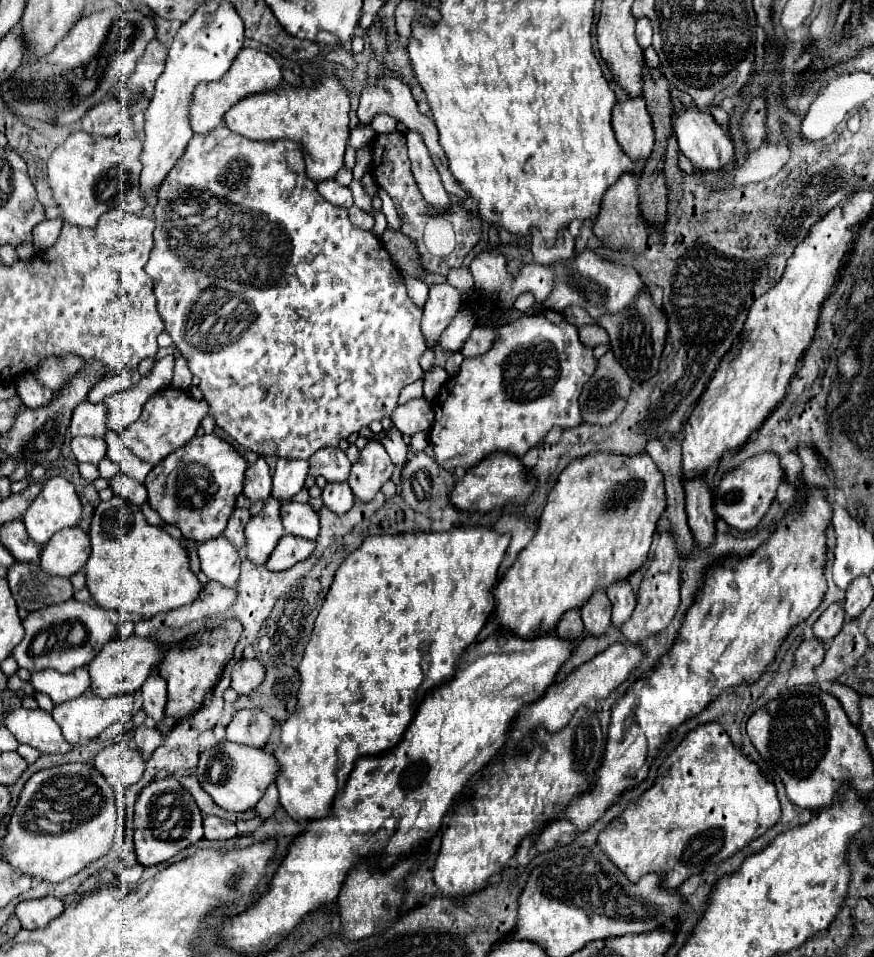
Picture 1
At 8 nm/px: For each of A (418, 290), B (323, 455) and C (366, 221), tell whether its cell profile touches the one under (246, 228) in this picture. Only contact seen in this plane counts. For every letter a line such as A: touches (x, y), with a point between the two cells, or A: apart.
A: touches (409, 296)
B: touches (322, 448)
C: touches (354, 224)

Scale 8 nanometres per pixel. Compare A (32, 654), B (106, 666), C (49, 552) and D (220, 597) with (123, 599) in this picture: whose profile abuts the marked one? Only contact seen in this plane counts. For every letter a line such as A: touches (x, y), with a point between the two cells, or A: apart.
A: touches (105, 608)
B: apart
C: touches (90, 552)
D: touches (177, 608)

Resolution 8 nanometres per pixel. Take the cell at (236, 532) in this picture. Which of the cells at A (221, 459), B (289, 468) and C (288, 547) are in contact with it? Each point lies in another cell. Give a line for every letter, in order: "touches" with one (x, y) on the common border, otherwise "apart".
A: touches (227, 521)
B: apart
C: apart

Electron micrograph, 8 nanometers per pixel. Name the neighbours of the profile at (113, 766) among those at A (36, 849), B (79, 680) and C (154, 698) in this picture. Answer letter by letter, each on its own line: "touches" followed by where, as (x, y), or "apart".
A: touches (97, 771)
B: apart
C: apart

